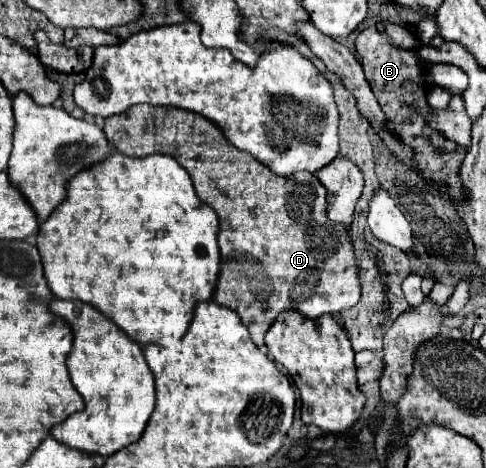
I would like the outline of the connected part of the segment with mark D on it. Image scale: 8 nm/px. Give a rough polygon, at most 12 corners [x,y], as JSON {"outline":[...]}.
{"outline":[[135,105],[103,133],[169,153],[219,217],[213,301],[251,339],[359,301],[315,175],[279,177],[205,117]]}

